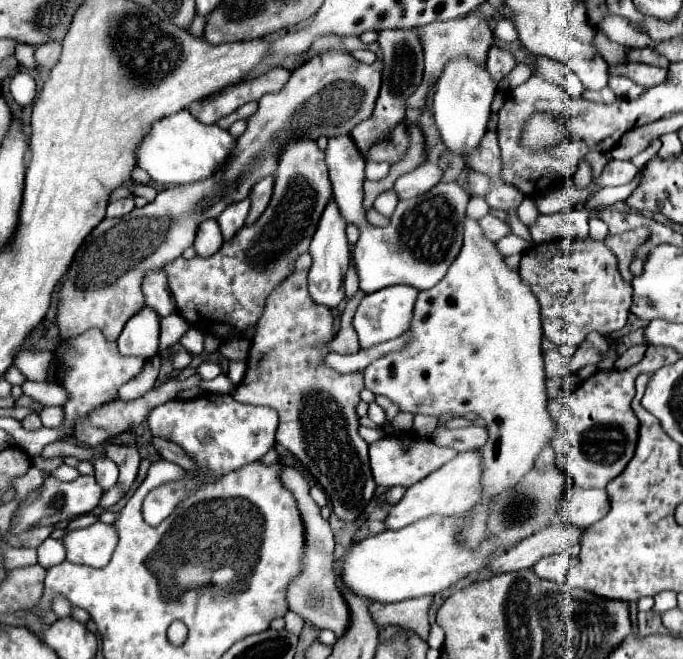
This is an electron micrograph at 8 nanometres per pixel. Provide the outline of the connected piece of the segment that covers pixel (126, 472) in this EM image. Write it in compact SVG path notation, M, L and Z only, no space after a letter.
M106 444L106 456L110 460L114 460L120 468L120 476L118 476L118 484L114 484L114 488L106 490L100 498L100 508L110 508L112 504L116 504L132 486L136 474L138 474L138 464L140 464L140 454L136 446L118 446L118 444Z

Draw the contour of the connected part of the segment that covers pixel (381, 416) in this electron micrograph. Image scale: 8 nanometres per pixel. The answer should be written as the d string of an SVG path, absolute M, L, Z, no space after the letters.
M370 402L370 408L368 408L368 418L376 424L376 426L382 426L386 422L386 414L384 410L376 404L376 402Z

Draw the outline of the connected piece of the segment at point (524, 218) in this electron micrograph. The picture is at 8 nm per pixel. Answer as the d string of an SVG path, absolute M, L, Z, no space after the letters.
M520 204L520 206L518 206L518 218L520 218L520 222L522 222L524 226L532 228L532 226L536 224L538 216L540 216L540 212L538 212L536 204Z

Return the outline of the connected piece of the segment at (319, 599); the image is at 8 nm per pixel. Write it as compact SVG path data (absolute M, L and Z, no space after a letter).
M284 466L282 482L286 488L294 492L294 498L300 506L302 520L306 526L306 556L304 556L304 570L302 574L288 586L288 604L290 610L298 612L304 620L312 622L316 628L328 628L336 634L336 638L342 638L350 626L350 608L340 594L336 586L336 572L334 572L334 534L330 530L328 520L322 520L320 508L310 498L308 482L302 478L302 474L290 466Z

